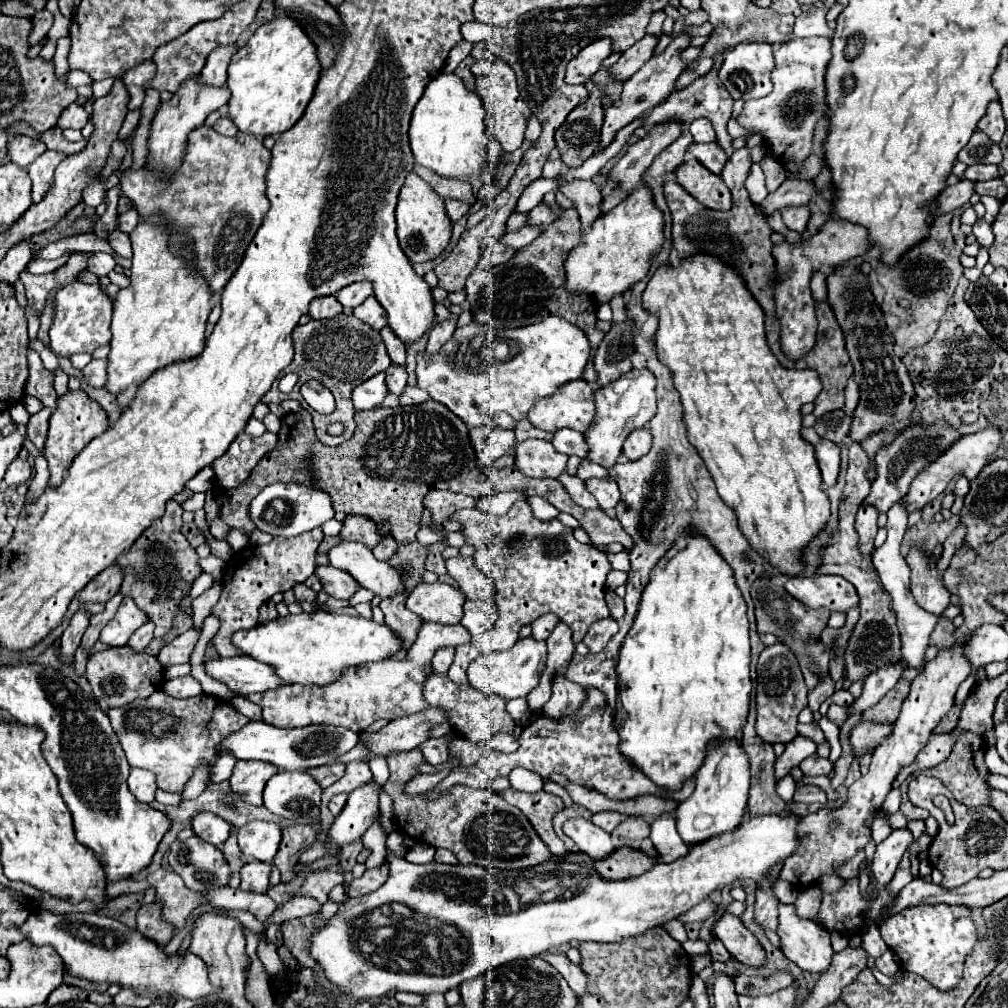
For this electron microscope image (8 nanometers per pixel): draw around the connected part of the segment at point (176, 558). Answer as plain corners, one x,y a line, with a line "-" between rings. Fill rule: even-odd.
174,500
166,502
166,512
154,520
140,538
132,544
130,552
122,556
120,566
122,568
134,568
134,580
128,580
128,596
136,602
140,610
148,614
148,618
156,624
154,636
162,638
170,626
172,618
178,612
178,604
182,598
186,598
192,580
202,572
198,566
198,554
190,548
188,540
180,534
182,526
182,506
-
180,588
182,596
176,598
176,590

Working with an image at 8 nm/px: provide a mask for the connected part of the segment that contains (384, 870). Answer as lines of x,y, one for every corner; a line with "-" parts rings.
382,864
378,868
370,868
360,878
352,880
352,884
348,888
348,894
350,894
350,898
370,894
370,892
378,890
386,882
386,878
388,878
388,866
386,864

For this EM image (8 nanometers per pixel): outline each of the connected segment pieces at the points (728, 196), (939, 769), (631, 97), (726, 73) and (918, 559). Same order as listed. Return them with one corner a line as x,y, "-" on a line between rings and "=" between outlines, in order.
688,160
676,168
676,182
700,204
726,212
732,208
732,194
720,176
714,176
698,160
=
966,732
962,736
958,736
956,744
952,746
952,752
950,756
940,762
938,766
930,768
926,774
938,778
952,794
958,802
970,806
970,808
978,808
978,806
992,806
990,804
990,786
988,786
988,768
984,764
984,752
986,752
986,740
984,736
978,736
978,734
972,734
972,732
=
690,12
690,14
686,16
686,20
684,20
684,28
682,28
680,36
676,36
676,38
664,48
664,52
662,52
660,56
652,56
652,58
646,62
646,66
642,66
630,80
626,80
624,92
622,92
620,100
614,102
610,108
606,108
606,118
604,118
604,126
602,126
602,142
600,142
600,148
606,148
606,146
614,140
614,136
616,136
616,132
618,132
620,128
624,128
624,126
630,124
632,120
640,118
644,112
650,112
660,100
666,100
666,96
670,96
670,92
674,90
674,82
676,82
678,74
686,68
686,64
684,64
682,58
680,58
680,52
692,46
692,44
690,44
692,36
686,34
686,30
688,30
690,26
702,26
704,22
708,22
708,14
706,14
706,12
=
744,40
724,54
720,82
734,100
762,98
772,90
772,68
772,46
768,42
=
914,544
914,548
910,550
906,562
912,570
910,592
916,594
920,608
940,616
950,604
950,592
946,592
942,576
938,576
936,562
930,556
926,556
918,544

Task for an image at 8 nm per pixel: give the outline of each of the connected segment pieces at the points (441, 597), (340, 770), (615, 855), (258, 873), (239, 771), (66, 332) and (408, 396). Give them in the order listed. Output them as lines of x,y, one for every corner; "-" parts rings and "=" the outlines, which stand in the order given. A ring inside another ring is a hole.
422,582
406,600
406,608
418,614
422,620
434,620
440,624
458,624
464,614
462,604
462,592
444,582
=
336,762
336,764
328,764
328,766
318,766
318,768
312,768
308,770
308,774
322,786
322,788
328,788
332,786
336,780
340,780
344,776
344,764
342,762
=
628,846
616,848
608,858
596,860
594,868
604,880
626,880
648,872
654,866
654,860
648,858
642,850
=
252,860
242,866
240,870
240,890
250,890
250,892
266,892
268,890
268,876
270,876
272,866
260,860
=
236,762
234,772
230,776
230,788
232,792
254,806
262,806
262,790
266,786
266,782
278,772
278,768
274,768
274,764
266,764
266,762
=
80,280
70,282
56,294
56,310
50,324
50,350
62,358
78,352
94,352
98,346
110,342
112,302
98,284
84,284
=
406,386
406,390
404,390
404,394
400,396
400,404
422,404
422,402
426,402
426,400
430,400
430,396
428,396
428,392
426,390
422,390
422,388
418,388
418,386

